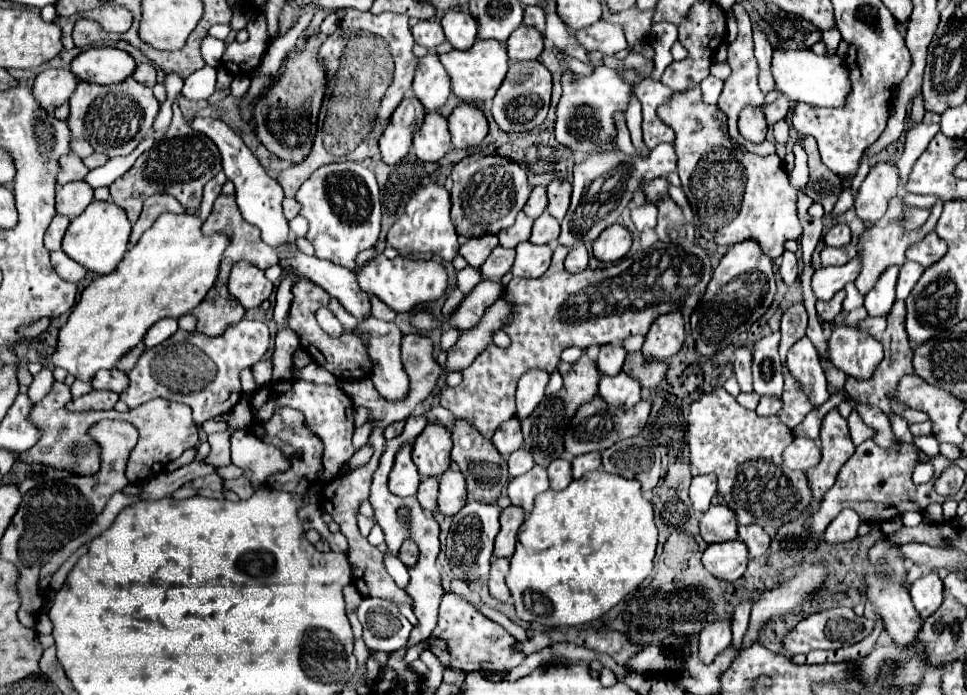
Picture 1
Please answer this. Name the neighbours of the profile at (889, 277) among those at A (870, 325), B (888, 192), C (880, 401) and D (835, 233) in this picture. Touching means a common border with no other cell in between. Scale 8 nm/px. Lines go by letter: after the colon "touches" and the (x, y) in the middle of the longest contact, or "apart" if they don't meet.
A: touches (877, 315)
B: apart
C: touches (891, 308)
D: apart

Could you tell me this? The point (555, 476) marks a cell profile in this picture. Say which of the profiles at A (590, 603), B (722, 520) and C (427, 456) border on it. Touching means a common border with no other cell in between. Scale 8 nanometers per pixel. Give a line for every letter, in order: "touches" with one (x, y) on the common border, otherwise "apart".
A: touches (563, 489)
B: apart
C: apart

